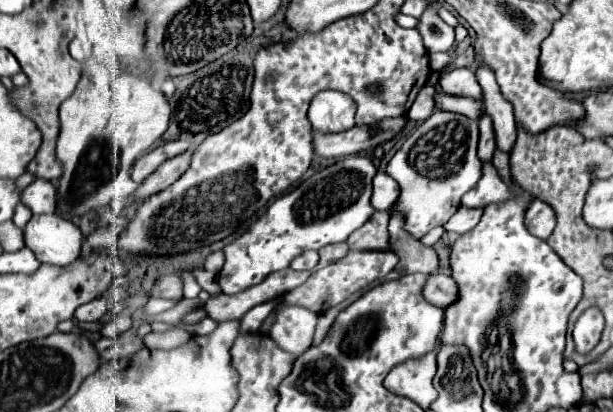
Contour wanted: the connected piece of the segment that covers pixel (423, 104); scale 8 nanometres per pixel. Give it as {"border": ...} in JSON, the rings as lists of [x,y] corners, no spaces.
{"border":[[[423,86],[423,90],[417,94],[411,110],[407,112],[407,118],[409,118],[409,120],[415,120],[415,122],[427,120],[429,114],[435,112],[435,106],[429,102],[429,100],[433,100],[433,94],[435,94],[435,88]]]}

